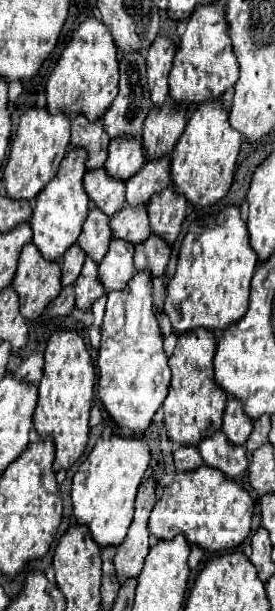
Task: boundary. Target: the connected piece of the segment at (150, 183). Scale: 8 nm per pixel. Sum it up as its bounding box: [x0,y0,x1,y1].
[126,159,170,207]

